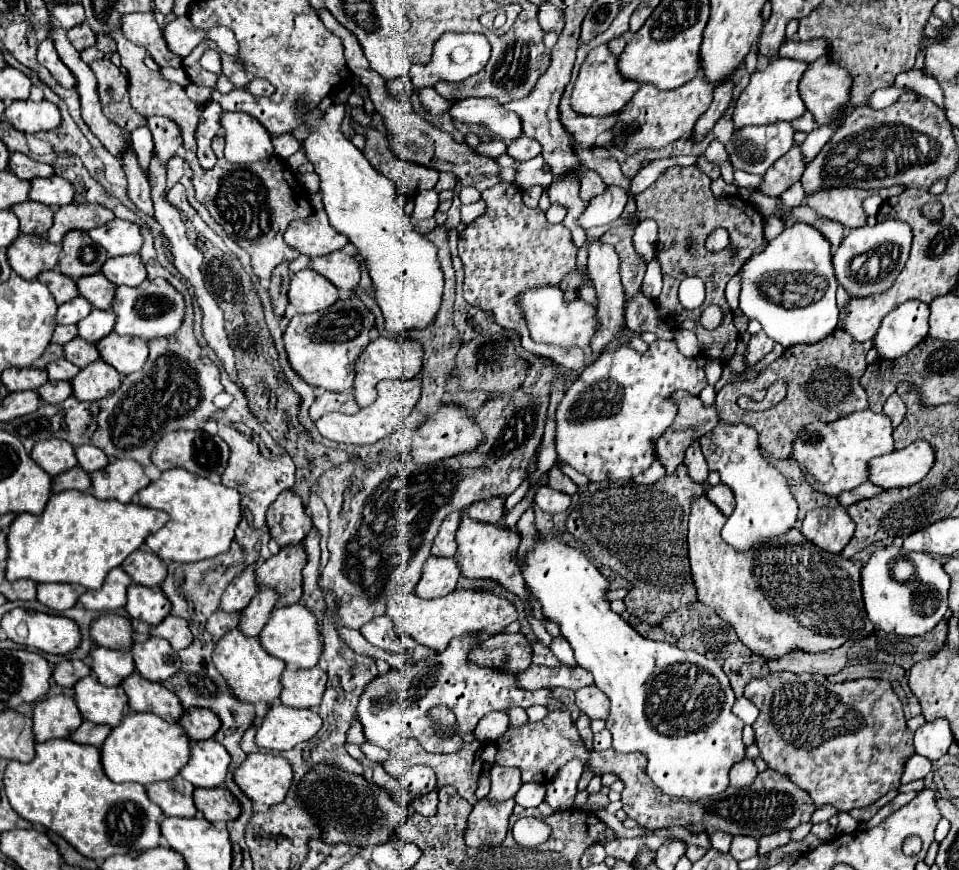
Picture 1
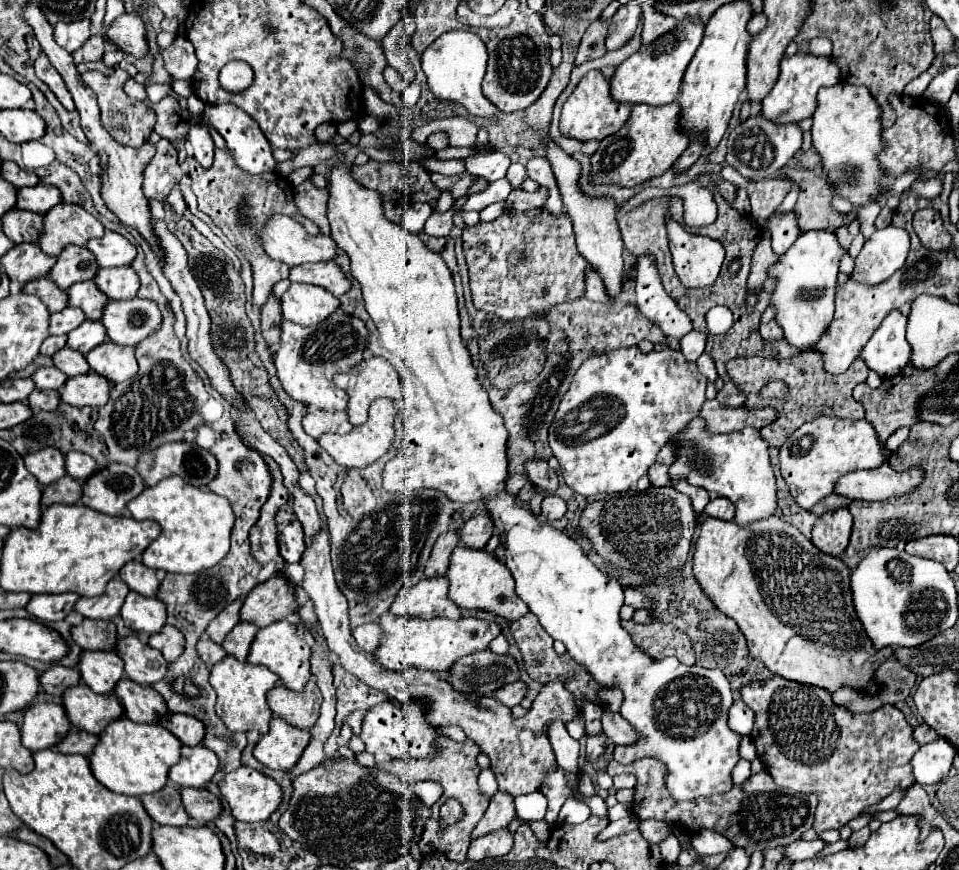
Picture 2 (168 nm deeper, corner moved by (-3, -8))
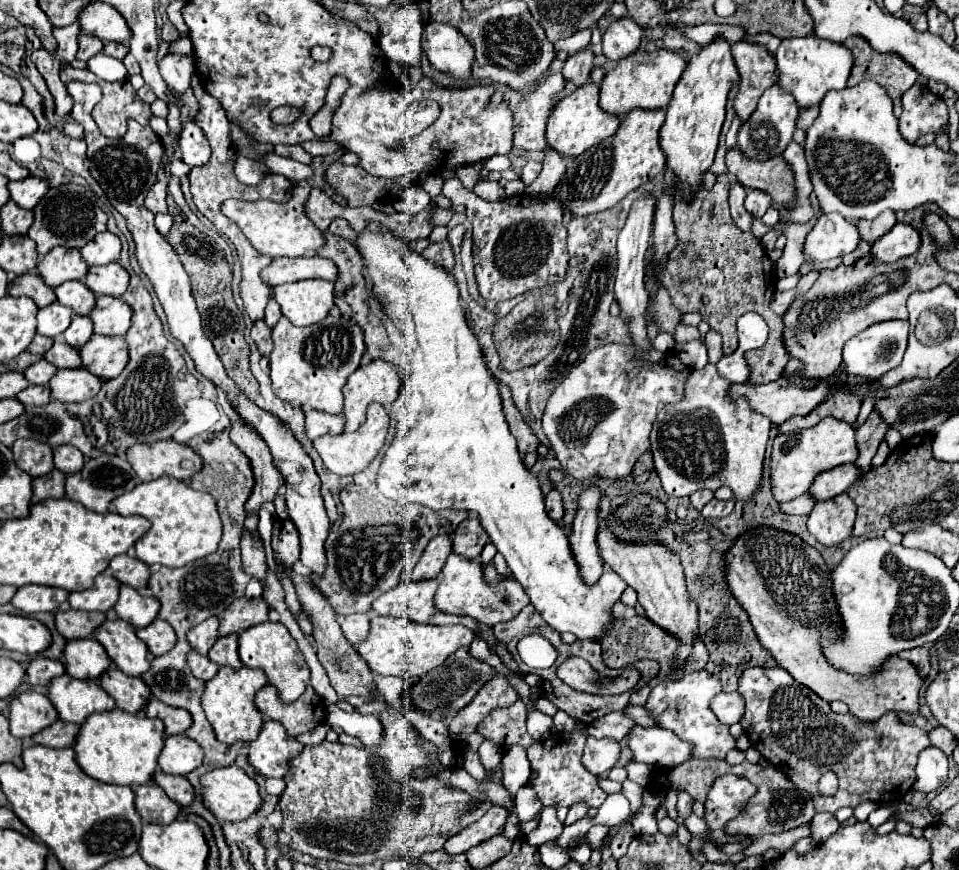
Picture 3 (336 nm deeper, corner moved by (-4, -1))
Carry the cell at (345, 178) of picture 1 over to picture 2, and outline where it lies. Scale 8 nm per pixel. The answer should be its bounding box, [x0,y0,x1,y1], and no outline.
[327,161,741,801]

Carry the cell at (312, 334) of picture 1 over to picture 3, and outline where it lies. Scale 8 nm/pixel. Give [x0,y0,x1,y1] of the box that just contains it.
[268,314,366,414]

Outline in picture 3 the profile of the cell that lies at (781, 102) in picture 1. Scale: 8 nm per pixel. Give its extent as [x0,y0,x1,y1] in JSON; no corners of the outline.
[776,36,854,108]

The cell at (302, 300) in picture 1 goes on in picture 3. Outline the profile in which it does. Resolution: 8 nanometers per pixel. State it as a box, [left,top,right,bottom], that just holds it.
[272,280,334,326]

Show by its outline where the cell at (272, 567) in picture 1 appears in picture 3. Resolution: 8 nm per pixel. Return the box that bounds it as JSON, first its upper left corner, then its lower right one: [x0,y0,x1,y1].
[218,598,268,636]

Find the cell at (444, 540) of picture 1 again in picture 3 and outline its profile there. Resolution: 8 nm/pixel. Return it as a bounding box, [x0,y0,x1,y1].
[410,534,452,582]

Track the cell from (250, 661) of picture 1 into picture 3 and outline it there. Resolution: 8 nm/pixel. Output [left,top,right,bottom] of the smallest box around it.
[202,666,266,744]

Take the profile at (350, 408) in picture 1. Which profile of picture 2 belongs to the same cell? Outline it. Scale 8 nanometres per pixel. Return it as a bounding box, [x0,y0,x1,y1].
[303,409,351,439]

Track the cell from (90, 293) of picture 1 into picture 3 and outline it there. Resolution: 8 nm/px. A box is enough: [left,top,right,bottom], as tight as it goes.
[54,282,94,316]

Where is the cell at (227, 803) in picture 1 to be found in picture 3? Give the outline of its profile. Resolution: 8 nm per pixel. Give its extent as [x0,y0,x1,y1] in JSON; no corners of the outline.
[152,770,194,806]

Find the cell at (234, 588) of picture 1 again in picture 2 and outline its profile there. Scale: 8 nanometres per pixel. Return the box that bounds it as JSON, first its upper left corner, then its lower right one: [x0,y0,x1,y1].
[207,599,243,643]

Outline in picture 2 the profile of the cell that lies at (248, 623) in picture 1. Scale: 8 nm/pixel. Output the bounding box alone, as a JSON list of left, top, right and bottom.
[223,623,259,661]

